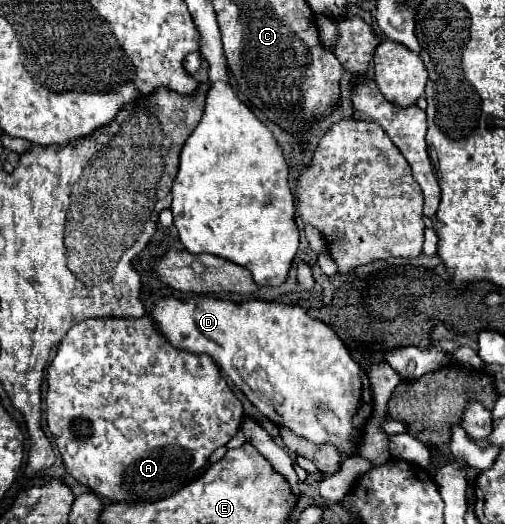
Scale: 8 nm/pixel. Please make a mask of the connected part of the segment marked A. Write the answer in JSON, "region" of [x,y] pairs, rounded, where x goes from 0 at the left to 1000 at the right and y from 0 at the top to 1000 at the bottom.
{"region":[[[285,601],[289,609],[170,609],[150,616],[131,643],[123,647],[111,681],[95,697],[95,750],[91,750],[91,807],[95,819],[111,842],[111,853],[123,868],[131,899],[170,926],[182,941],[190,941],[202,952],[214,956],[246,956],[246,960],[297,960],[313,952],[329,952],[368,929],[372,922],[388,918],[396,903],[408,895],[416,868],[448,849],[471,823],[479,803],[479,769],[463,758],[451,731],[436,716],[436,704],[408,681],[408,677],[384,677],[368,670],[345,666],[309,628],[301,609]]]}

